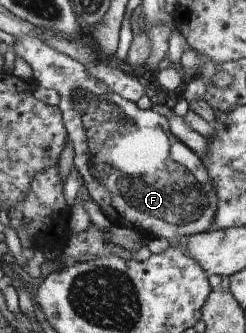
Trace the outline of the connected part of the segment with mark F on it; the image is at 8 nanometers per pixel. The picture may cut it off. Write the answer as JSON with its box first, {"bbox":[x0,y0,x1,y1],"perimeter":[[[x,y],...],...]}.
{"bbox":[16,37,217,241],"perimeter":[[[16,37],[16,55],[21,56],[33,70],[34,78],[44,88],[59,92],[59,109],[63,123],[75,150],[74,164],[92,200],[117,227],[131,227],[145,239],[164,236],[168,241],[203,233],[211,228],[217,207],[217,196],[204,166],[190,147],[172,134],[169,120],[150,109],[140,109],[134,101],[112,92],[105,84],[86,72],[77,60],[50,48],[38,37]]]}

